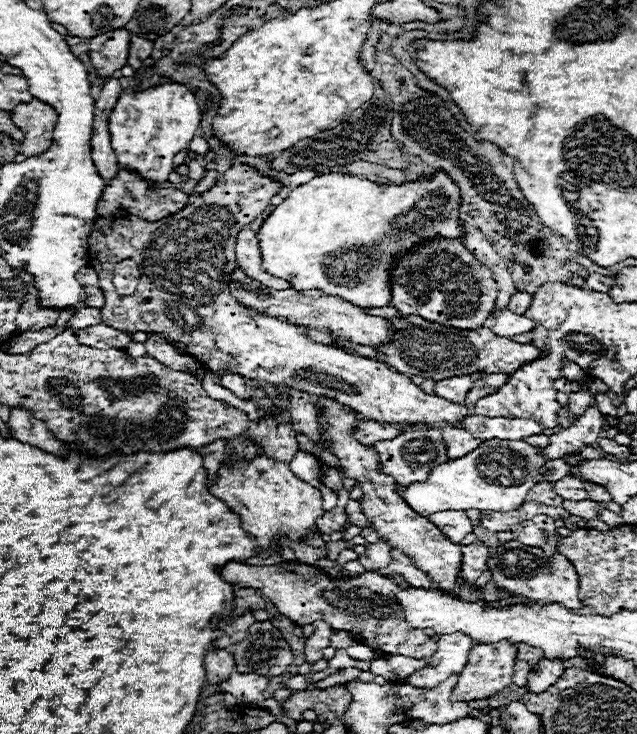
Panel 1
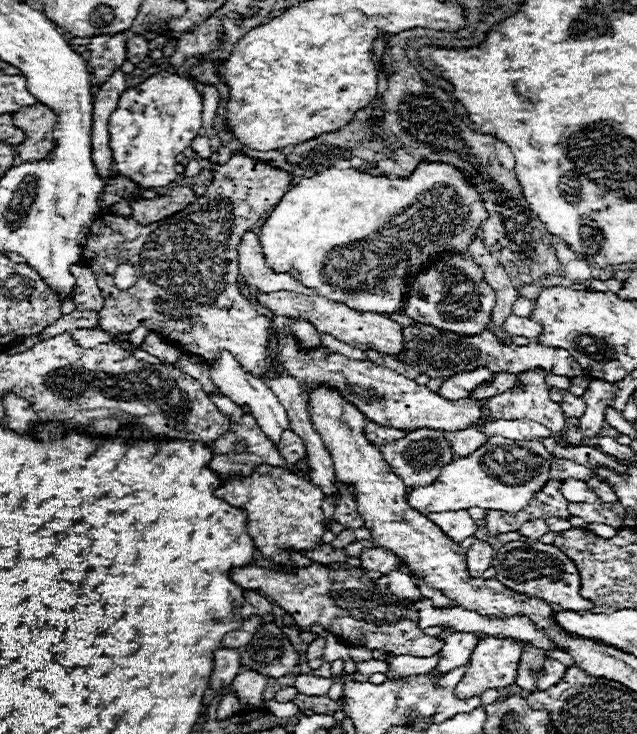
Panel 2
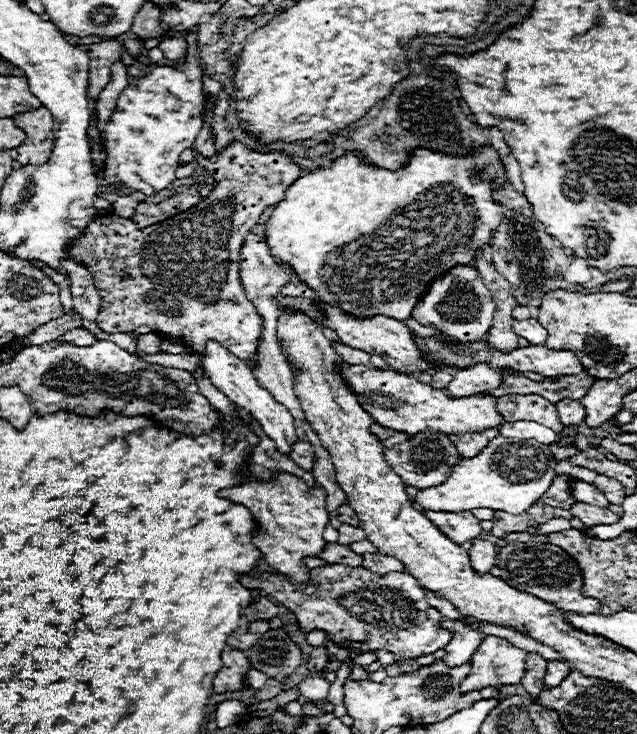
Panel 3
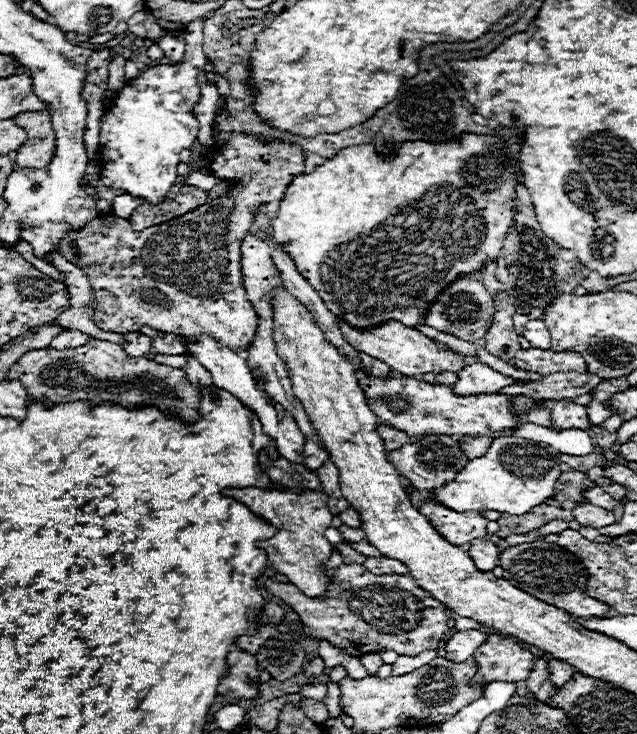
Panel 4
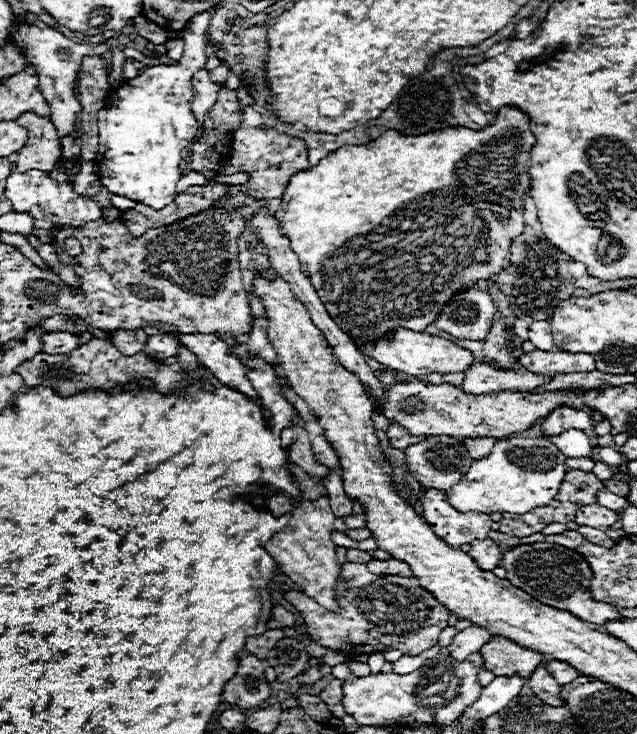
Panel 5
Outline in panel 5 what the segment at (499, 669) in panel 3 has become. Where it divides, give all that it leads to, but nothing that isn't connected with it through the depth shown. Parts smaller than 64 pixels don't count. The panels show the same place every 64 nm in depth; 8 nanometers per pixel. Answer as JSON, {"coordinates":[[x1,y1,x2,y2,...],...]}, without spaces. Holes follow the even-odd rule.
{"coordinates":[[494,636,480,648,480,654,484,656,484,668,494,672,496,676,522,672,522,676,528,678,536,670,536,666,546,660,544,654,522,648,504,636]]}

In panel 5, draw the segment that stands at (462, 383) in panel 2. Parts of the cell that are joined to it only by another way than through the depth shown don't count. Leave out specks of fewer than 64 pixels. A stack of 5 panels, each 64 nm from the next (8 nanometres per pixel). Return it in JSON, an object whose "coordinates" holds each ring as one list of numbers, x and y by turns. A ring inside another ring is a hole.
{"coordinates":[[474,362,466,370,466,380,462,388,466,392,500,392,504,390,534,390,538,386,546,386,552,376,534,374,530,370,516,372,516,370,496,370,488,364]]}

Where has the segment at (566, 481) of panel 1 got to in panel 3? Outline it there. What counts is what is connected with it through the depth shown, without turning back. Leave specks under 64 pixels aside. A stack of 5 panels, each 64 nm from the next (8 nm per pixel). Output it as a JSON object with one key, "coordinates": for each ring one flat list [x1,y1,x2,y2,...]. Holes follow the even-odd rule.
{"coordinates":[[574,482,574,484,570,484,570,486,572,486,572,496,576,498,576,502,594,504,594,506,600,506,600,508,608,508,608,506,610,506,608,498,606,498,598,488,594,488,592,484]]}

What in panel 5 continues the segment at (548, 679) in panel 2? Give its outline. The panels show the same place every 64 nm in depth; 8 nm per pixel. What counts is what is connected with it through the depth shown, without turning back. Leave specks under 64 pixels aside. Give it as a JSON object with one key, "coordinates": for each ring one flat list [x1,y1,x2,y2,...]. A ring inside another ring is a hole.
{"coordinates":[[550,660,550,662,546,664,546,668,548,668,548,672,554,676,554,680,558,680,558,684,562,684,562,686,574,682,574,680,580,676,570,664,560,662,560,660]]}

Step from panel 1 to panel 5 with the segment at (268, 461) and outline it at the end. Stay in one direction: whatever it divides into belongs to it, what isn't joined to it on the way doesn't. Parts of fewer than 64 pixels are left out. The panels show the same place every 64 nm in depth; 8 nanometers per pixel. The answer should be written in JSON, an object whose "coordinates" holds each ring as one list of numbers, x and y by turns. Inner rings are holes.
{"coordinates":[[250,496,252,504,256,506,264,506,268,508,274,516,282,516,288,510,291,516,284,530,280,530,276,536,272,536,272,540,268,540,264,546,268,548,270,556,276,558,280,570,296,584,300,586,300,590,314,598,318,604,322,604,324,608,336,612,338,610,338,600,334,596,334,588,338,582,338,574,342,564,336,558,336,544,332,542,332,532,334,532,334,512,330,508,330,502,326,496,318,498,316,502,310,500,300,500,296,504,296,508,292,508,292,500,282,498,282,496,272,496,270,500,262,498,262,496]]}

